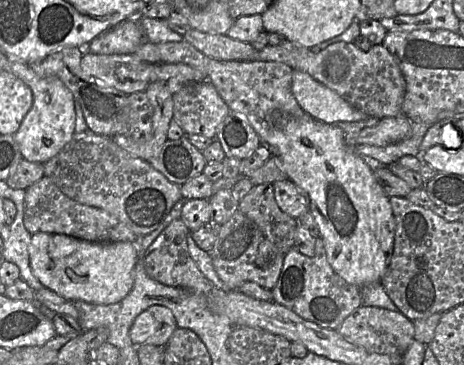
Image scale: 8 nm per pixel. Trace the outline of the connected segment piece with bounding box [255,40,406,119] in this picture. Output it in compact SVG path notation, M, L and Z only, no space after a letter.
M285 40L276 46L265 46L257 52L255 60L283 62L294 70L306 72L369 117L381 119L403 113L405 78L396 58L383 44L372 45L368 51L362 51L354 43L338 41L314 53L307 47Z

